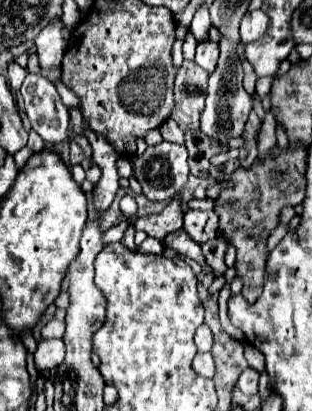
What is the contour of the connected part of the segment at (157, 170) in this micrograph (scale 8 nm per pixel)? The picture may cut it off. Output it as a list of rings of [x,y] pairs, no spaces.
[[[163,141],[147,147],[141,157],[129,157],[135,167],[135,177],[143,187],[143,195],[151,201],[169,201],[187,183],[189,153],[185,145]]]

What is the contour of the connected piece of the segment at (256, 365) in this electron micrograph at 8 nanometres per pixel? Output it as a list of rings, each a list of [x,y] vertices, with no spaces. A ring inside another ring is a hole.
[[[248,344],[244,351],[244,356],[249,364],[249,367],[257,372],[265,371],[265,360],[263,354],[252,344]]]

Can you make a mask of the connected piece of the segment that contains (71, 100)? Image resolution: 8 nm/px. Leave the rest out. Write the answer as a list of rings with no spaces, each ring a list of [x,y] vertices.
[[[61,81],[57,83],[57,91],[59,91],[59,95],[61,95],[61,101],[63,101],[67,107],[79,107],[77,95],[75,95],[71,89],[67,89]]]

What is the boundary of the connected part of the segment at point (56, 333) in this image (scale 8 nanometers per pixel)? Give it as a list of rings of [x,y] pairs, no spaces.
[[[49,321],[45,327],[43,327],[43,339],[49,339],[49,337],[57,337],[61,339],[65,335],[65,323],[63,321]]]

